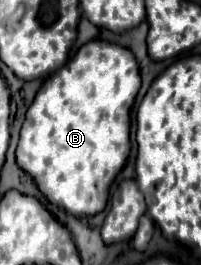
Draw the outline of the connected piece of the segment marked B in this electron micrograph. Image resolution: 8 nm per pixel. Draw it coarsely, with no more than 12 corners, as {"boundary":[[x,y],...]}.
{"boundary":[[84,44],[16,158],[52,204],[106,208],[130,156],[134,52]]}

